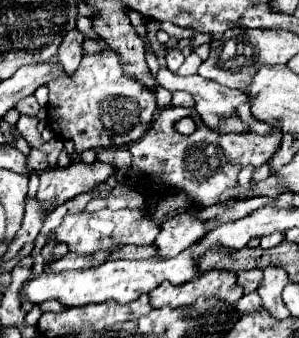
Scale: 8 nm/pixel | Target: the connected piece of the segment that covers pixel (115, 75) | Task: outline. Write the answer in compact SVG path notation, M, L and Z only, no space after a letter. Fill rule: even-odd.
M114 50L84 56L72 76L54 78L46 86L50 90L46 124L58 138L72 140L76 154L90 148L118 148L136 142L146 134L158 110L156 94L124 74Z

